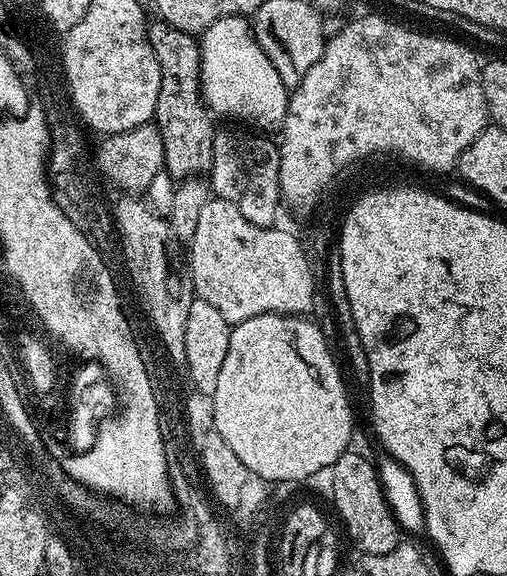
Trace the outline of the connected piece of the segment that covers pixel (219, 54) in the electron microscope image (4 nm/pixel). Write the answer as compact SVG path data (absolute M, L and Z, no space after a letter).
M221 17L200 34L201 95L210 113L246 121L257 131L280 130L289 106L290 90L286 89L279 71L263 55L253 34L249 17Z

